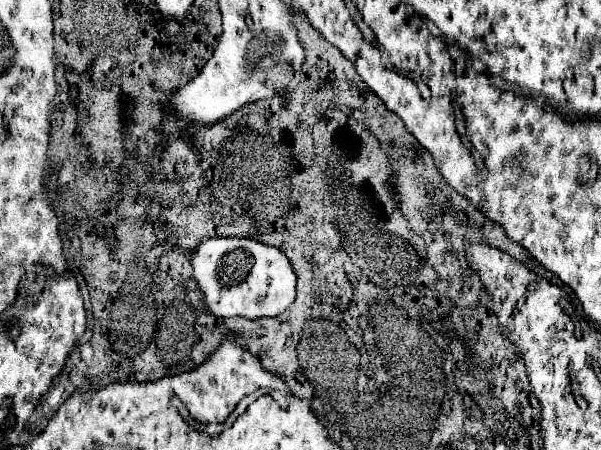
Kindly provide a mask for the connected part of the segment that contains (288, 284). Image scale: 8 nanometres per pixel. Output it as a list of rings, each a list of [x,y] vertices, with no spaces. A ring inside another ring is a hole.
[[[249,237],[205,239],[191,257],[191,269],[191,279],[197,283],[203,303],[217,319],[277,317],[295,301],[297,277],[285,253]]]

